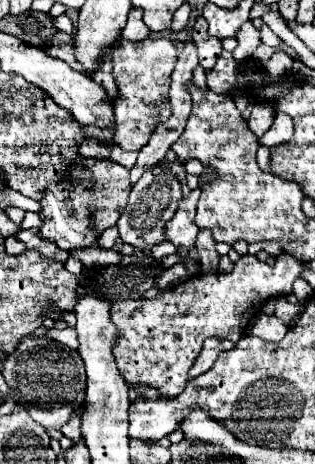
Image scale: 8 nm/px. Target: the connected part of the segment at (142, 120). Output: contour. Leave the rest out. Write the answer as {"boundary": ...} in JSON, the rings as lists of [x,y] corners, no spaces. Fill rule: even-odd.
{"boundary":[[[146,38],[140,42],[120,40],[120,44],[122,48],[114,54],[112,72],[120,90],[120,96],[114,102],[114,144],[118,144],[126,152],[132,152],[140,150],[148,142],[148,136],[156,128],[156,124],[170,116],[168,90],[170,76],[176,64],[176,46],[170,38]]]}

